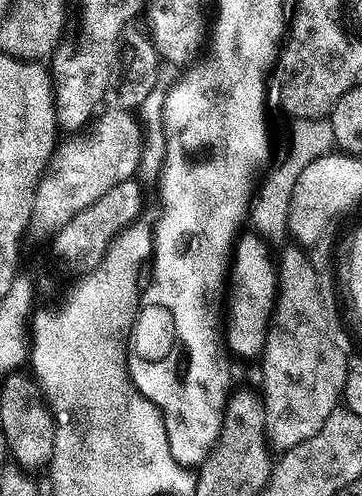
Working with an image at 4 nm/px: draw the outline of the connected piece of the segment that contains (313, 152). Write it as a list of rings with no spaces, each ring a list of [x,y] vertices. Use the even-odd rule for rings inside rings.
[[[315,118],[313,120],[297,119],[292,122],[293,141],[295,147],[289,159],[281,168],[275,170],[269,177],[267,183],[260,186],[251,208],[252,230],[256,236],[261,238],[266,244],[273,245],[279,243],[287,235],[287,219],[289,203],[293,186],[297,181],[301,171],[312,162],[313,158],[322,157],[334,146],[333,131],[331,124],[324,118]]]

